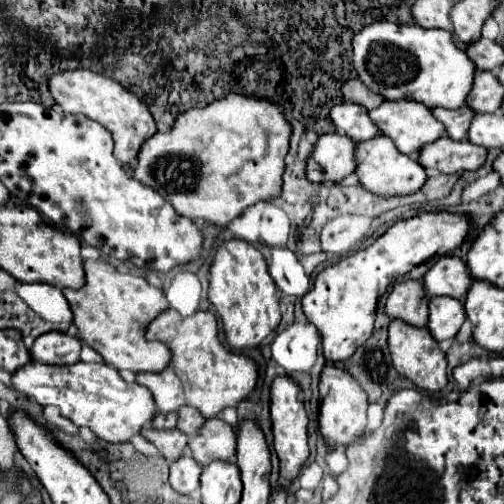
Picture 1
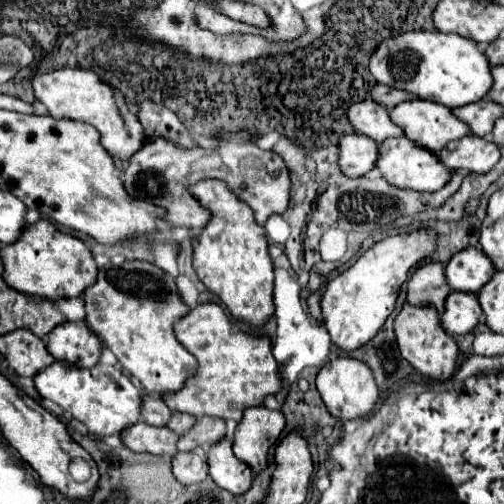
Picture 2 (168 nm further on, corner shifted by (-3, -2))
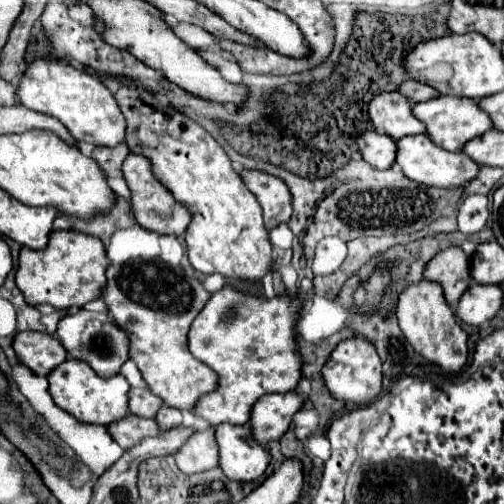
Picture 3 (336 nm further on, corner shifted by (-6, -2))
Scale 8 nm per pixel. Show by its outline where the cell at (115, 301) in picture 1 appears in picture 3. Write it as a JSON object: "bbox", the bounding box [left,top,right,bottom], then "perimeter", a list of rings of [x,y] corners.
{"bbox":[100,259,218,409],"perimeter":[[[130,259],[122,265],[110,265],[106,277],[108,277],[108,283],[102,289],[100,297],[106,303],[108,311],[112,313],[114,323],[122,331],[126,331],[126,335],[130,339],[130,359],[140,369],[150,391],[154,395],[162,397],[168,407],[192,409],[202,393],[210,393],[216,389],[216,379],[218,379],[218,375],[208,365],[204,365],[190,353],[188,339],[186,339],[192,321],[204,309],[210,295],[206,293],[206,289],[202,287],[202,283],[196,277],[188,277],[182,267],[170,267],[164,261]]]}

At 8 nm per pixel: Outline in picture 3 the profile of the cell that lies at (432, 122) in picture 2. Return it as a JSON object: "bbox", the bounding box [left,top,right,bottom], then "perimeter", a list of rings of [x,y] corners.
{"bbox":[412,95,492,151],"perimeter":[[[440,95],[436,99],[416,103],[412,107],[412,113],[416,119],[420,119],[426,127],[426,135],[434,141],[434,145],[446,149],[446,151],[460,151],[462,145],[474,137],[480,137],[484,131],[492,129],[490,119],[482,109],[478,109],[476,101],[458,101],[458,97],[446,97]]]}

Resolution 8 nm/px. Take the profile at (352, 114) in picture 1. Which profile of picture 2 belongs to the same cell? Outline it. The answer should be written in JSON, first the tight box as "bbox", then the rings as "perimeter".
{"bbox":[349,99,403,143],"perimeter":[[[365,99],[349,107],[349,121],[355,127],[355,133],[367,135],[377,143],[383,143],[387,137],[403,135],[403,129],[399,129],[399,125],[391,121],[389,111],[371,99]]]}

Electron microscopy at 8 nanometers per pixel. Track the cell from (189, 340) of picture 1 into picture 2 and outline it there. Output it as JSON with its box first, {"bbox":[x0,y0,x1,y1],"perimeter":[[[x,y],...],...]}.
{"bbox":[163,303,283,421],"perimeter":[[[201,303],[175,325],[175,337],[195,355],[199,369],[191,381],[177,393],[163,395],[171,411],[189,413],[193,417],[219,417],[241,421],[247,407],[261,405],[267,395],[283,389],[279,363],[271,353],[271,341],[265,335],[233,331],[229,317],[217,303]]]}

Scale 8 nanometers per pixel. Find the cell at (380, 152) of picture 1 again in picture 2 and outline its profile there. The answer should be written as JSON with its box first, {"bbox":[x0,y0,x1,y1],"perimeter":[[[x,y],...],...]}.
{"bbox":[377,137,453,191],"perimeter":[[[391,137],[379,145],[379,161],[377,167],[381,175],[399,189],[413,189],[413,191],[437,191],[447,185],[453,177],[453,171],[447,169],[435,153],[411,143],[407,137]]]}

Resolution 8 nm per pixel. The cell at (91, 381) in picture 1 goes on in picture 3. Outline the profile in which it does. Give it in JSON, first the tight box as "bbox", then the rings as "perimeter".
{"bbox":[48,359,130,427],"perimeter":[[[68,359],[48,375],[48,381],[50,381],[48,391],[54,403],[80,423],[94,423],[108,427],[110,423],[120,421],[130,413],[128,409],[130,385],[126,377],[120,373],[114,377],[100,377],[90,369],[90,365],[76,359]]]}

